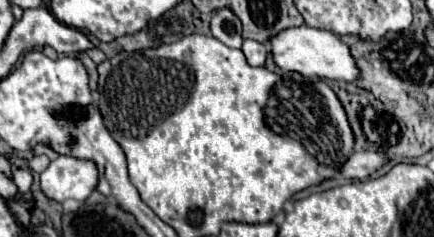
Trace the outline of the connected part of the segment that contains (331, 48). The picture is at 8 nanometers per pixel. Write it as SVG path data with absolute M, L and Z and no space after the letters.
M303 24L293 30L283 30L281 34L277 34L277 38L271 38L269 42L275 64L285 72L293 70L307 78L327 78L343 82L355 82L361 78L361 68L357 66L351 48L337 34L329 30L317 30Z

